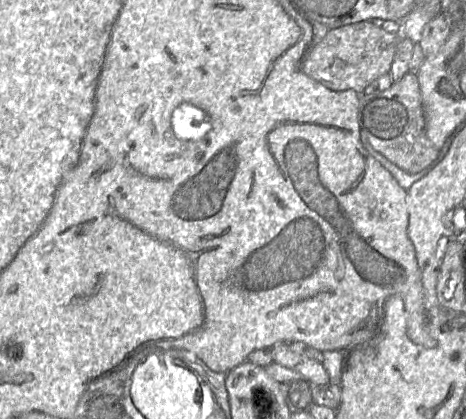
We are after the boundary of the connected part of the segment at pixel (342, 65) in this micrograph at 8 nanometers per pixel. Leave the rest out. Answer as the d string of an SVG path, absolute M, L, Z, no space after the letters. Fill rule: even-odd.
M361 21L332 29L319 43L315 43L313 39L312 46L302 60L302 70L306 75L333 91L354 90L362 93L370 83L390 72L401 38L402 34L386 32L371 21Z

